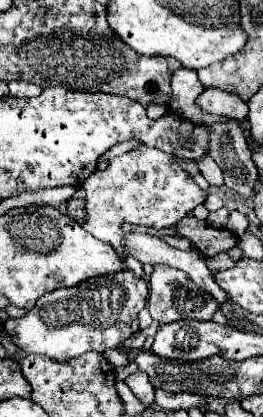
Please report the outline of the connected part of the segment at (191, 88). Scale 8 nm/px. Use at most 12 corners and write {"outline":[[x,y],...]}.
{"outline":[[196,70],[172,74],[170,108],[196,124],[226,118],[204,114],[196,106],[202,84]]}

